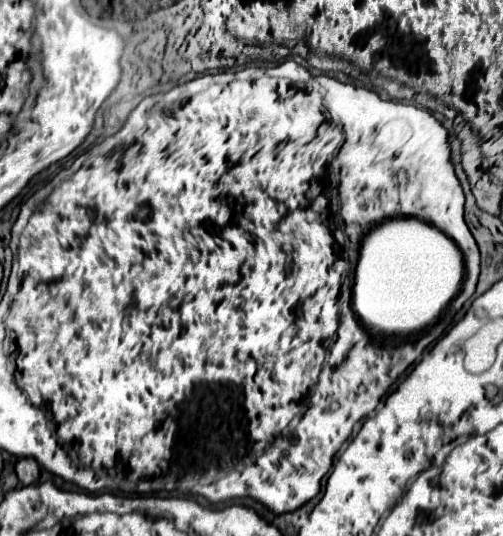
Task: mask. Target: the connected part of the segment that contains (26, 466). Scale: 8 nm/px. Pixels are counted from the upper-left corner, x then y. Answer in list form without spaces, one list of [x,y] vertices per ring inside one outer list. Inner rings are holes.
[[[30,457],[18,459],[16,461],[16,475],[18,475],[22,485],[32,485],[40,477],[40,465]]]

